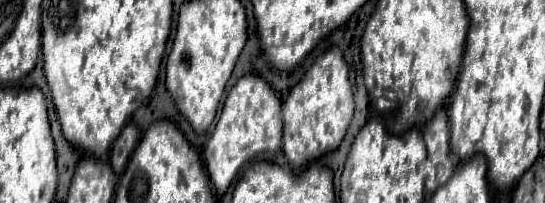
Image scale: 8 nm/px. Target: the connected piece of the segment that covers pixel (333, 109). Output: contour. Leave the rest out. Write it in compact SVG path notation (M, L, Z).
M332 46L314 60L314 64L306 70L304 78L288 92L288 98L284 100L282 152L286 154L288 164L298 170L314 158L338 148L348 130L352 114L354 100L348 78L348 66L344 62L342 52Z

